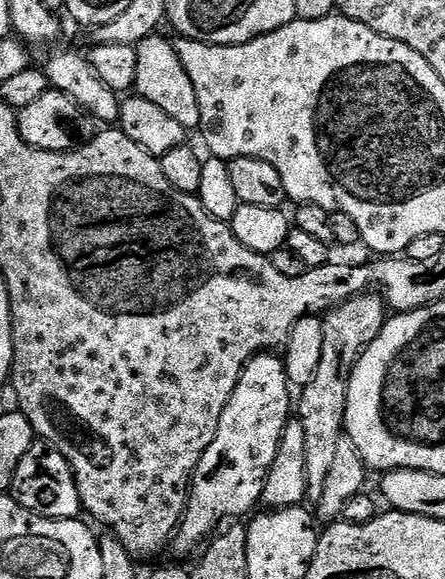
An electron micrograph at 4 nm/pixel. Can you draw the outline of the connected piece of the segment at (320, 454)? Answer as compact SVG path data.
M377 291L360 293L324 314L323 355L319 359L319 371L315 371L315 379L311 379L311 383L300 390L301 402L295 405L307 446L307 497L310 502L317 502L323 495L327 475L331 471L339 443L343 440L347 387L353 368L364 355L365 348L377 338L386 320L385 299Z

